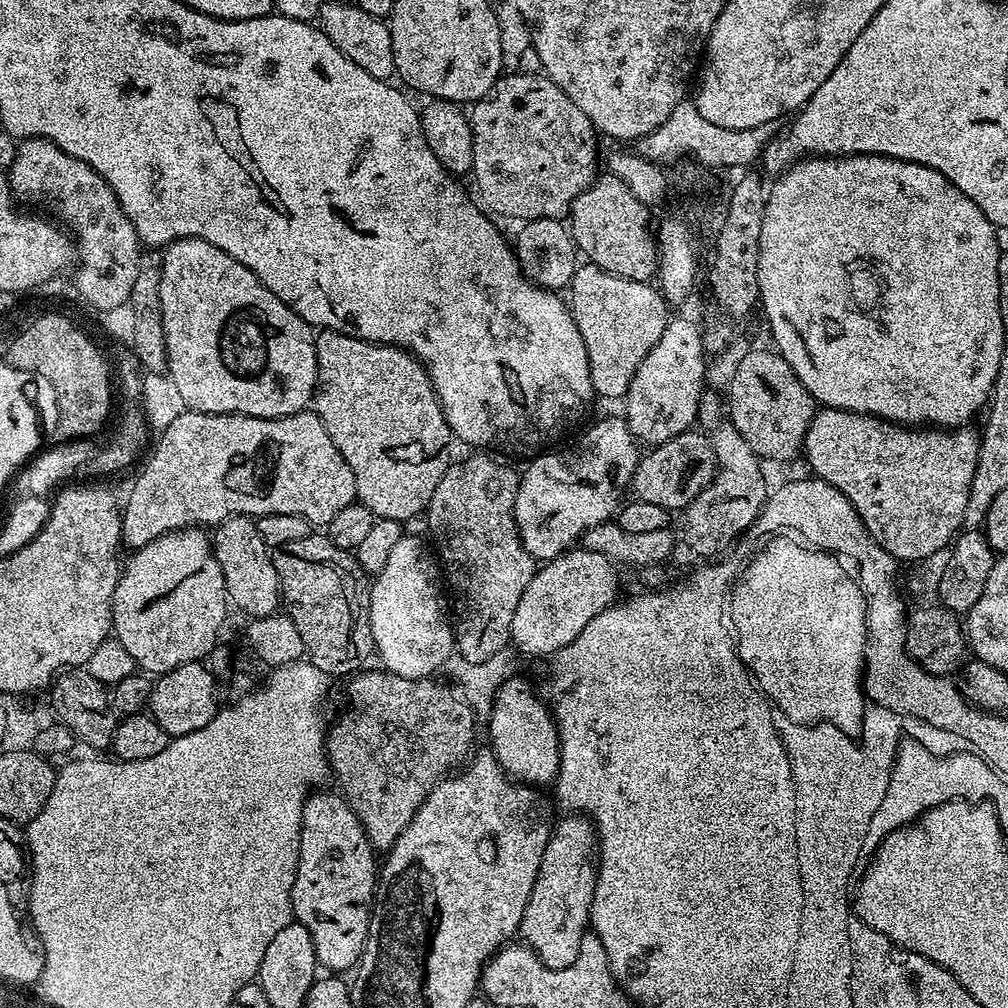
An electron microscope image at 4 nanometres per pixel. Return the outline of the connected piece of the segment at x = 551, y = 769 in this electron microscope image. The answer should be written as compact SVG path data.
M509 679L496 690L496 698L492 702L492 711L487 713L488 736L492 739L490 751L505 772L517 782L529 786L551 785L560 769L560 735L556 729L556 718L551 707L543 699L536 697L536 692L524 680Z

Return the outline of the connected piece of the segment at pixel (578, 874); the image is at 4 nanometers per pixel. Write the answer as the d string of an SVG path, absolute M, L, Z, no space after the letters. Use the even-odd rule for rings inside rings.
M568 814L561 824L559 821L553 827L550 842L546 842L518 933L519 939L547 968L565 968L578 958L582 938L590 928L597 871L596 825L587 815Z

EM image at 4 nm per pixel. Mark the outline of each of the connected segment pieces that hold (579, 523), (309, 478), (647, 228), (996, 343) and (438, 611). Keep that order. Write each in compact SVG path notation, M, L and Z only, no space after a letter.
M612 416L598 421L577 444L561 452L544 450L535 457L537 460L520 476L514 514L522 546L537 562L563 556L586 529L607 524L617 515L622 499L616 484L624 489L631 485L636 463L641 458L636 448L638 441L628 428L628 421Z
M184 410L170 426L156 436L156 445L152 448L152 453L148 456L148 461L144 464L144 469L136 476L136 481L132 484L132 489L128 492L128 501L122 504L122 519L120 521L120 534L125 545L129 544L129 549L135 550L154 542L154 538L164 536L168 532L178 532L182 528L195 528L197 526L215 526L229 520L231 516L250 516L259 518L266 514L298 514L306 518L309 525L326 526L334 514L338 514L346 506L350 506L356 500L356 483L354 482L354 470L346 466L346 458L330 442L330 434L326 434L326 426L316 416L315 411L305 410L298 414L289 416L279 416L278 418L258 418L257 416L237 416L235 414L217 414L214 412L194 412Z
M611 174L597 175L592 185L582 190L572 203L572 242L587 263L597 264L618 278L651 281L658 272L660 253L654 220L652 224L648 212L649 205L641 202L619 178Z
M809 156L801 158L795 164L784 169L775 177L776 185L767 189L767 200L765 202L765 217L762 218L761 244L758 250L757 284L759 290L759 307L764 307L764 316L768 319L768 328L772 331L772 340L775 351L780 357L798 374L798 382L806 386L806 390L812 395L817 405L825 408L837 408L847 412L861 412L867 416L878 416L881 420L891 420L905 426L935 426L941 430L951 430L969 423L968 419L976 411L983 409L989 403L992 395L992 387L998 378L998 370L1002 362L1002 350L1006 346L1006 329L1002 326L1002 314L1000 313L1000 283L998 282L998 262L1000 261L1001 248L996 241L997 227L958 190L938 170L930 166L922 166L918 162L909 160L895 160L889 156Z
M401 535L386 566L375 573L370 584L370 630L376 643L375 655L378 660L380 656L384 663L381 665L387 671L411 680L435 677L448 655L454 652L450 604L444 601L444 592L440 589L442 568L425 544L416 536Z

